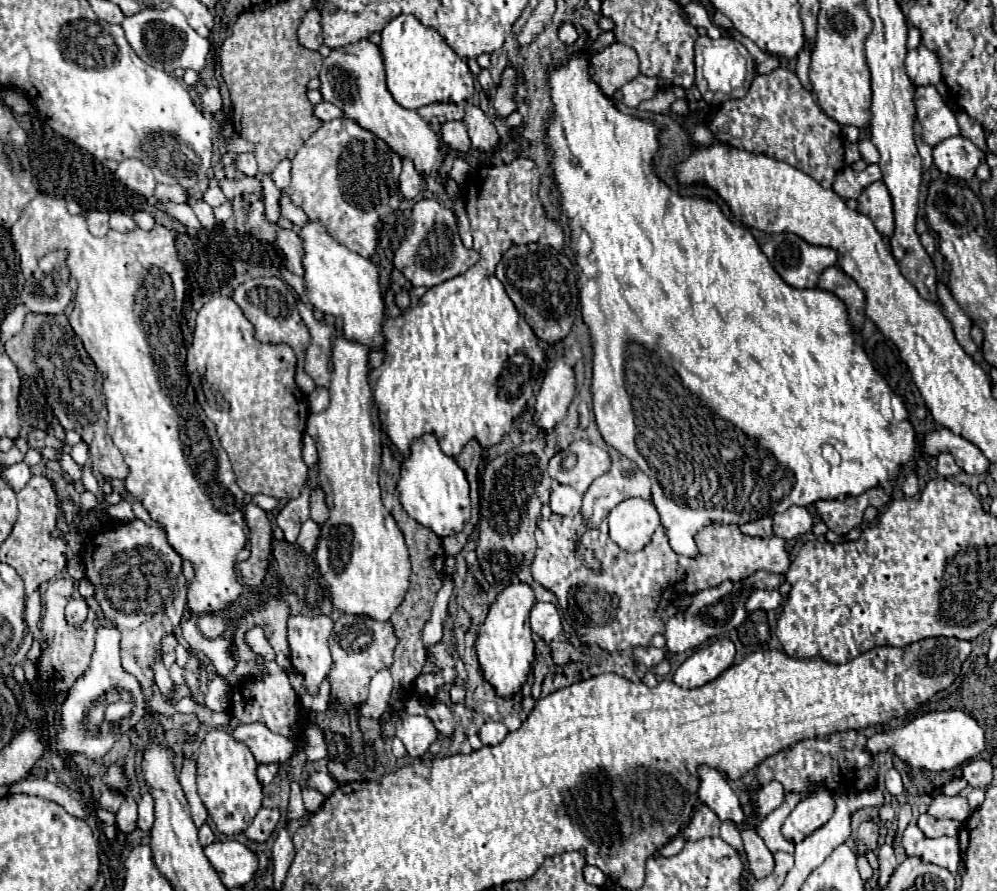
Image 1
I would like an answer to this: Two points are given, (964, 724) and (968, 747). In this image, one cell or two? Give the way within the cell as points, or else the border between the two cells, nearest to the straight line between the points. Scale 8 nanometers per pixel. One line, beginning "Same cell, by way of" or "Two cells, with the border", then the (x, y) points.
Same cell, by way of (964, 736)

